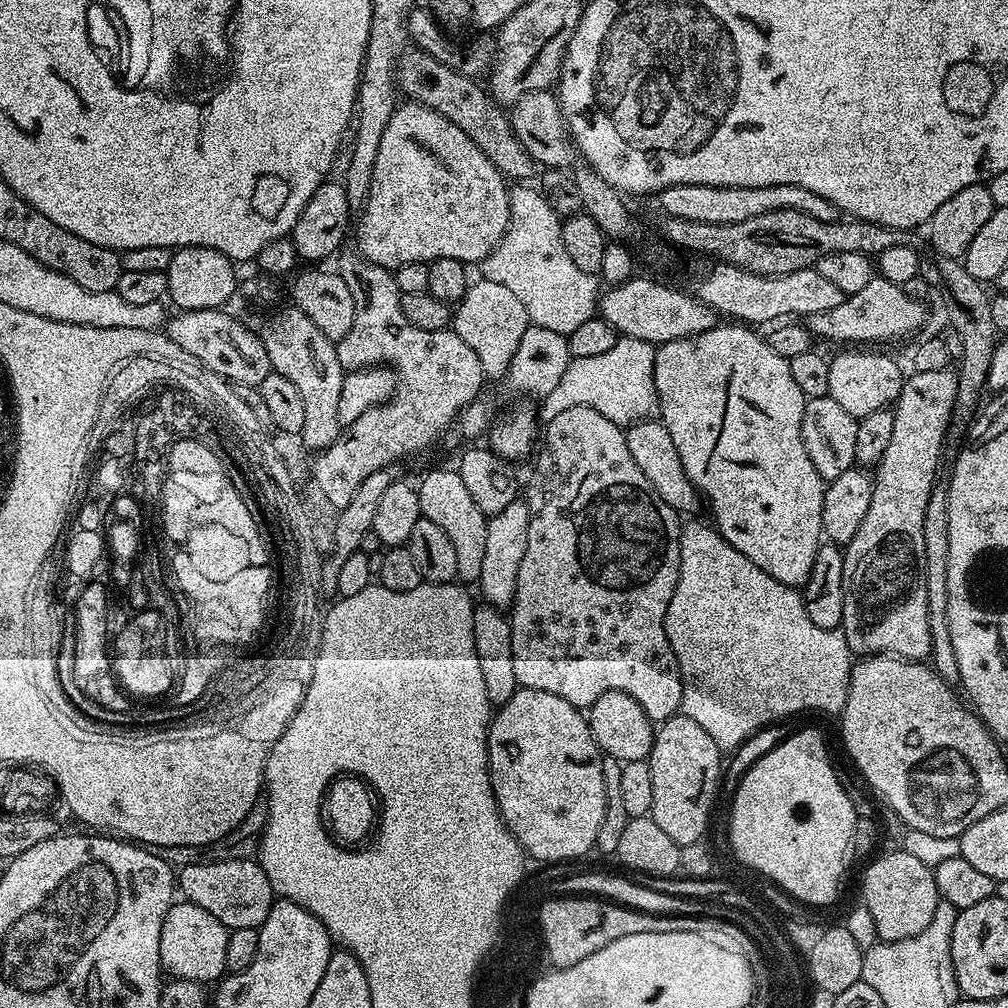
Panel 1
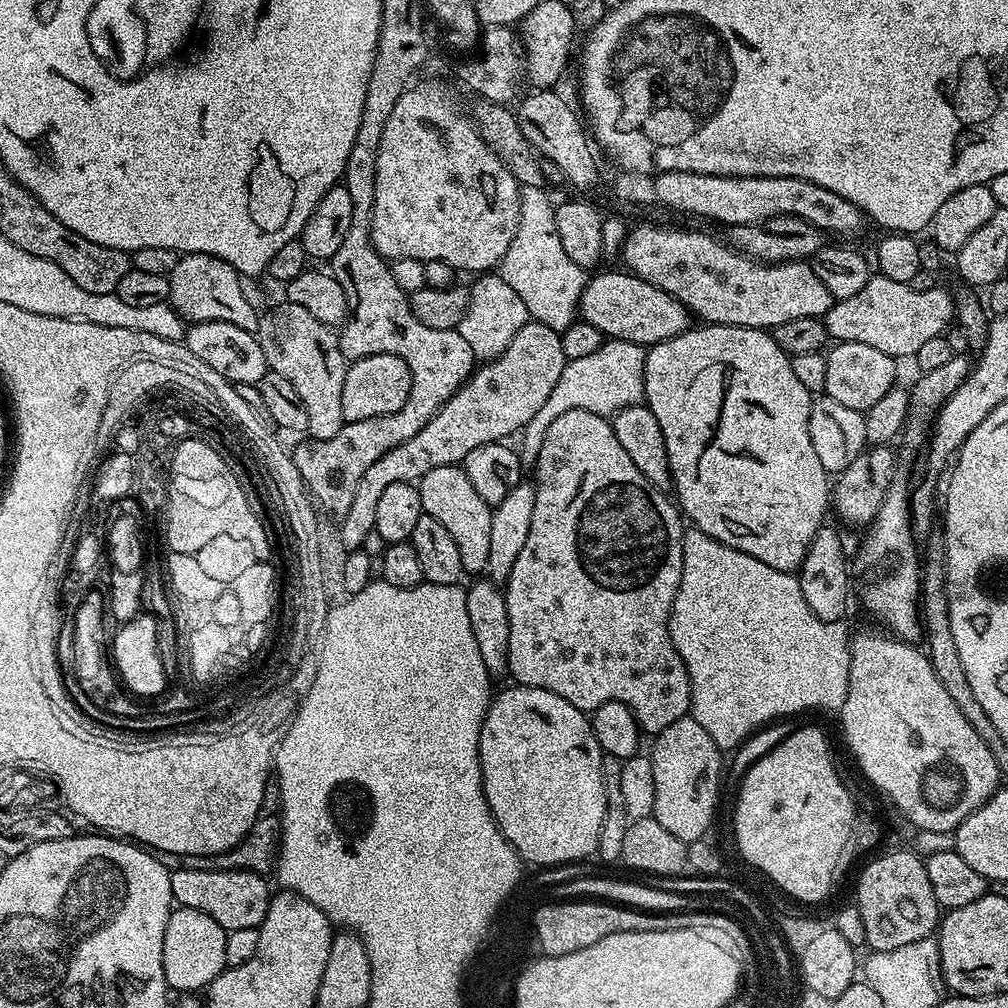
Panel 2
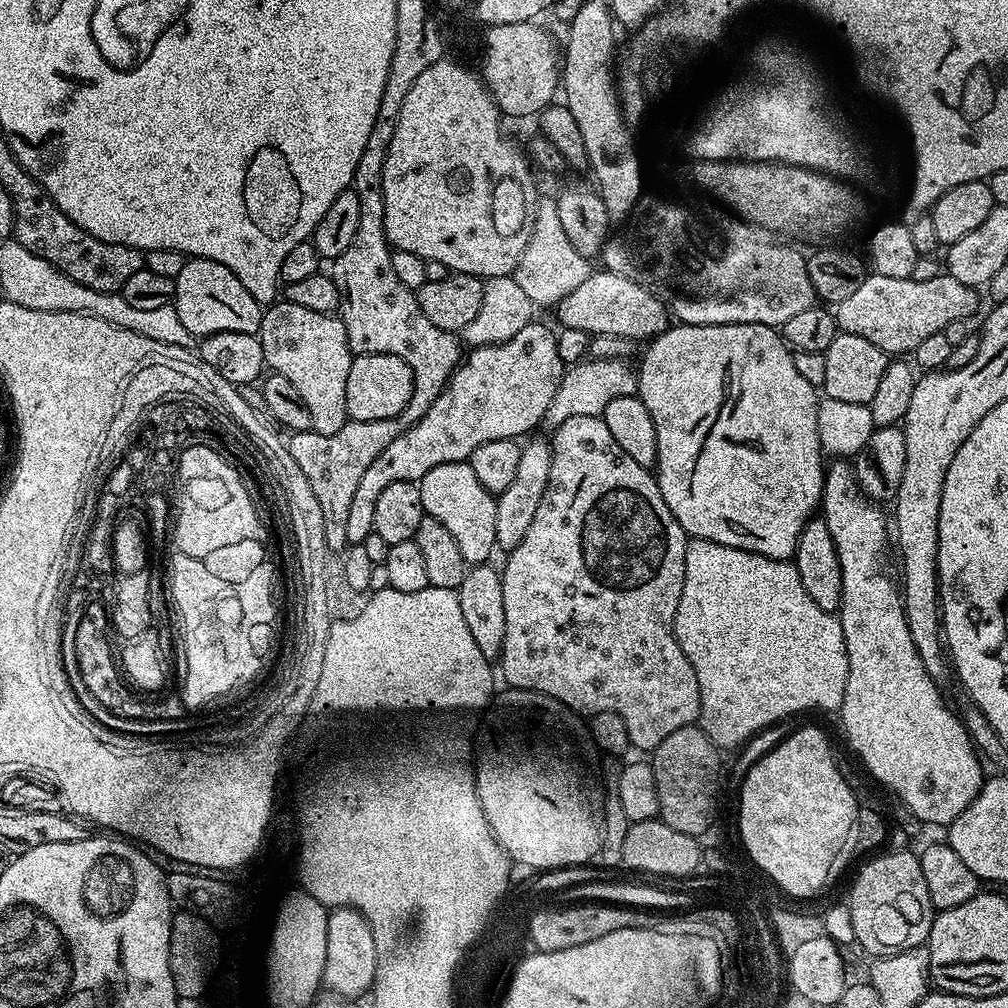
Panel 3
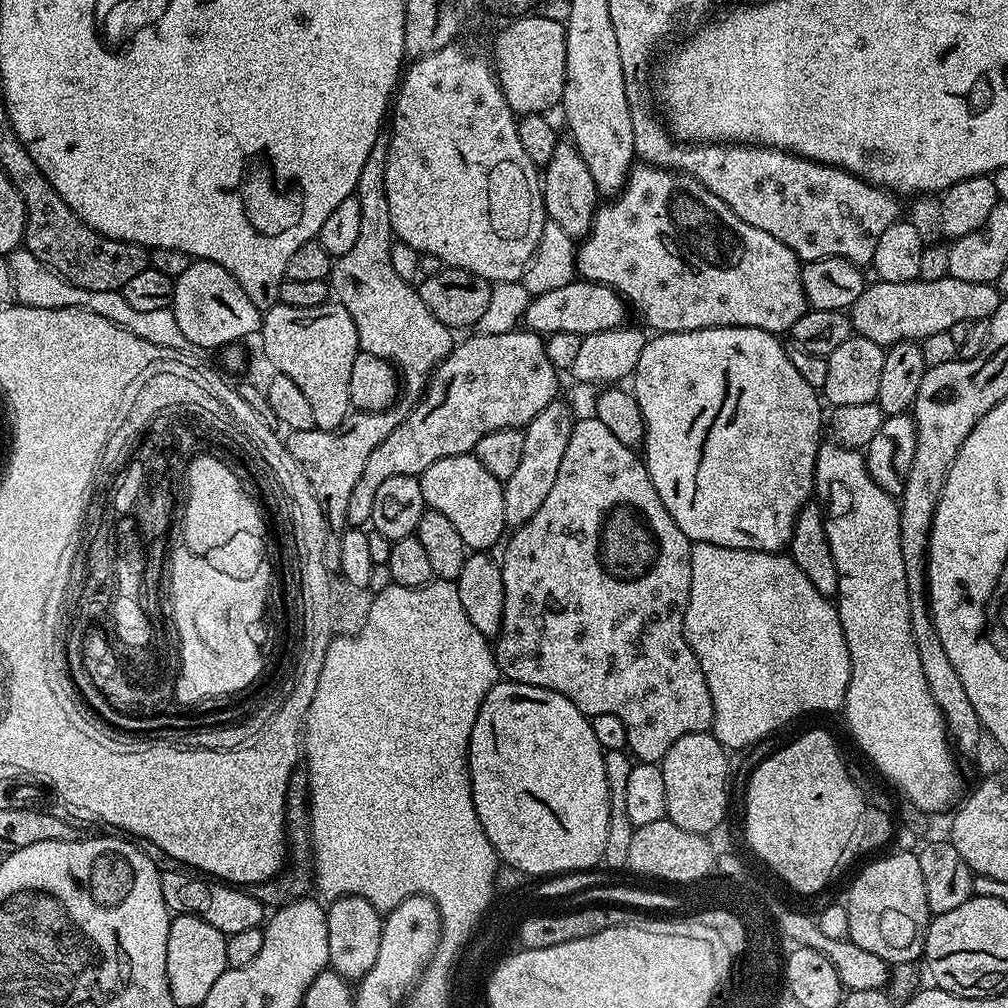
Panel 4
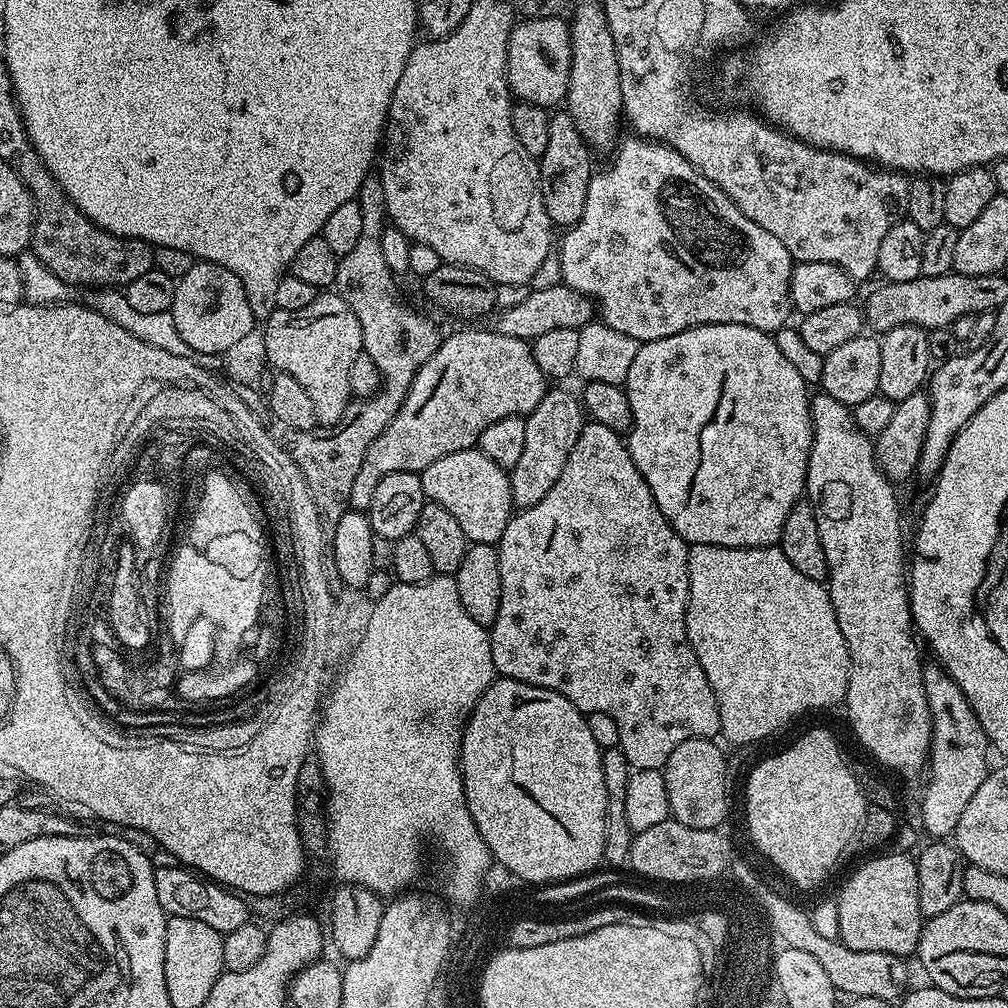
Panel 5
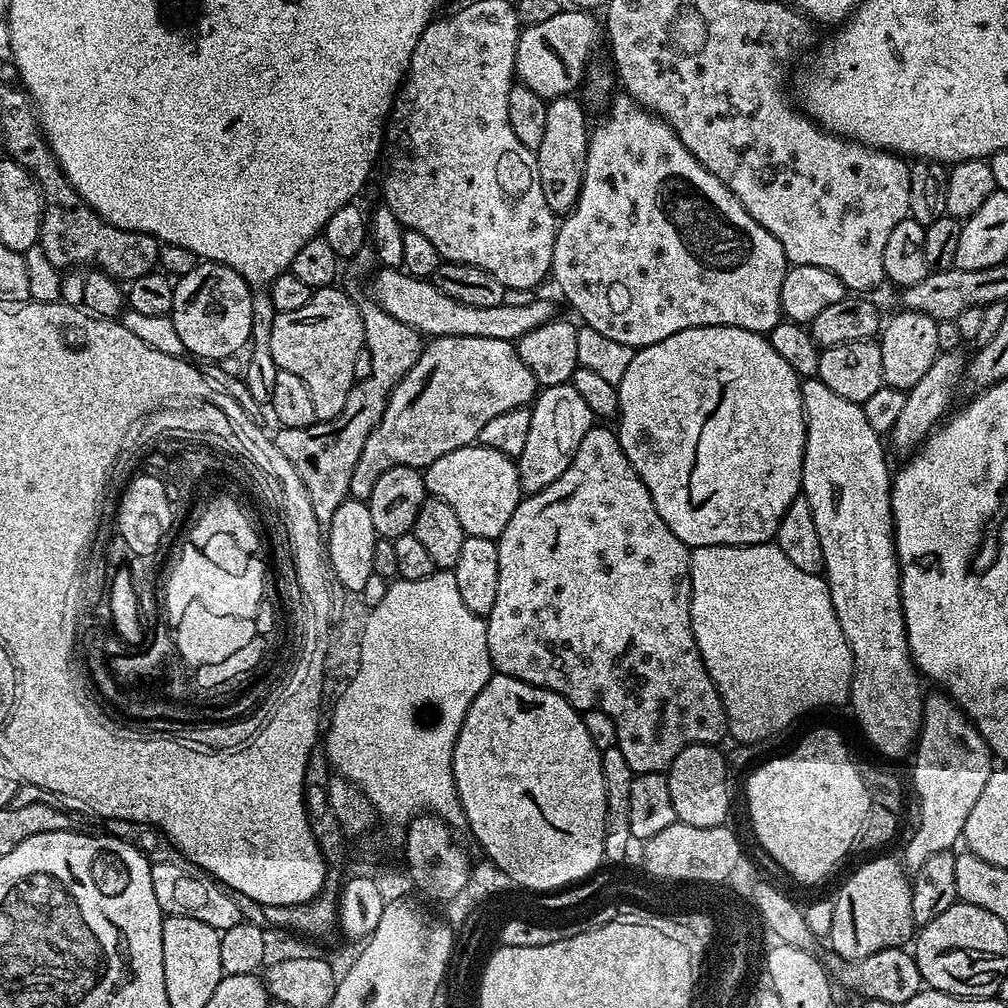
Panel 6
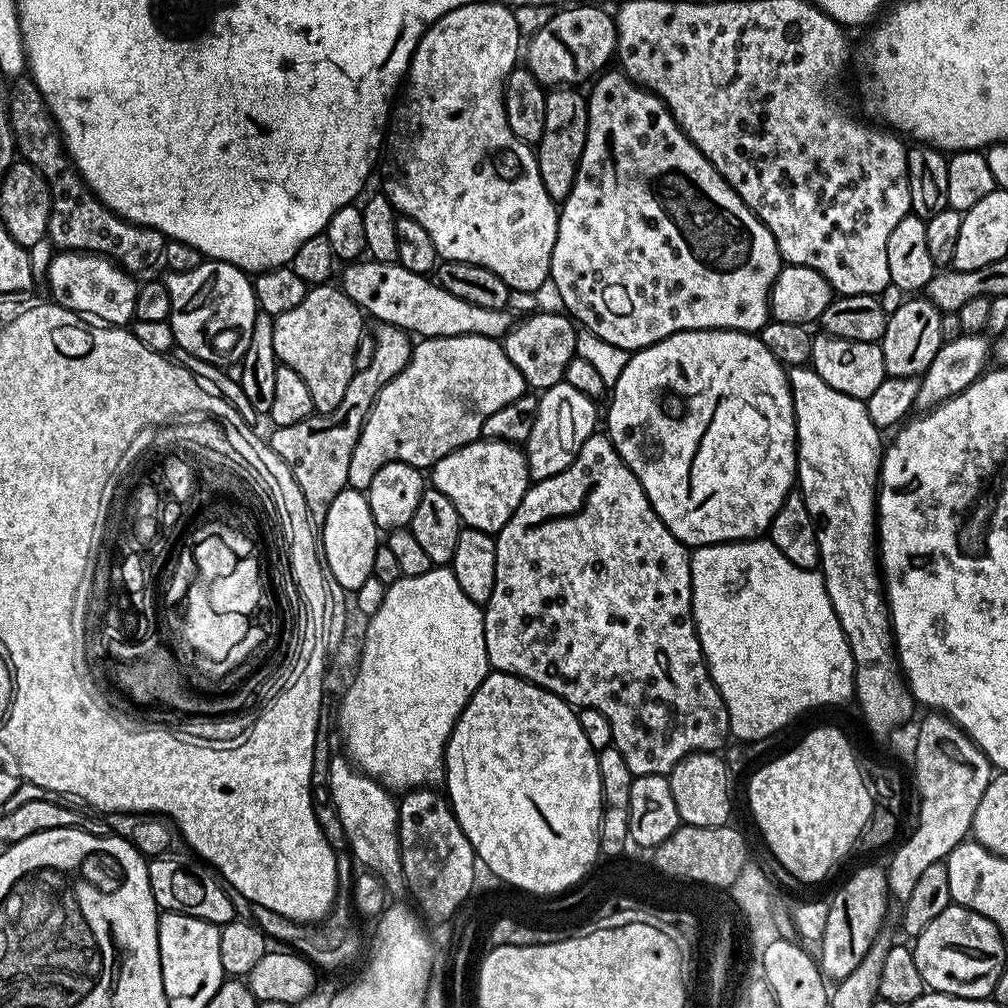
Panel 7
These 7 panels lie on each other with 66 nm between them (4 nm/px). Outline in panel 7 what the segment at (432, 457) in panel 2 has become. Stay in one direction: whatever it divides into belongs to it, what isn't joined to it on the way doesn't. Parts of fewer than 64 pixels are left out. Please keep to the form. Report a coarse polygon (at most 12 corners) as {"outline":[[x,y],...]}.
{"outline":[[430,336],[382,386],[348,487],[431,469],[525,392],[500,340]]}

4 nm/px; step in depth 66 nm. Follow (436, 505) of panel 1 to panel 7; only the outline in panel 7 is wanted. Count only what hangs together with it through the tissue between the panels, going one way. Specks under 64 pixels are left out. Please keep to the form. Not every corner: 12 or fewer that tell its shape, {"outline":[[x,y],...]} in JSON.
{"outline":[[481,438],[430,484],[463,527],[495,534],[529,490],[519,444]]}

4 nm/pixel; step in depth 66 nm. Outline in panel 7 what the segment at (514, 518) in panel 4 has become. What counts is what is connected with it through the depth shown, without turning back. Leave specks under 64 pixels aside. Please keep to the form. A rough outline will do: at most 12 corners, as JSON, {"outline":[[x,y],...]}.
{"outline":[[543,389],[526,442],[533,481],[562,474],[597,431],[597,401]]}

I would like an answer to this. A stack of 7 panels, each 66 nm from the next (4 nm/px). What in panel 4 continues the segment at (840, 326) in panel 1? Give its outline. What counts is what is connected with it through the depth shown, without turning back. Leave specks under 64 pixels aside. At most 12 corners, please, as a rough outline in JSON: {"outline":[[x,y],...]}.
{"outline":[[869,283],[851,306],[855,335],[891,346],[987,320],[995,284]]}

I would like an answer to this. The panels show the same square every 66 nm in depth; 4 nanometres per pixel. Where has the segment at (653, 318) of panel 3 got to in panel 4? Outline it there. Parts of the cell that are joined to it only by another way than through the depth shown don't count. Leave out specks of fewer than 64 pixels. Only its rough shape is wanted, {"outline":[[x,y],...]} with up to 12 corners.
{"outline":[[575,279],[537,292],[529,332],[580,337],[621,327],[626,301],[609,284]]}

